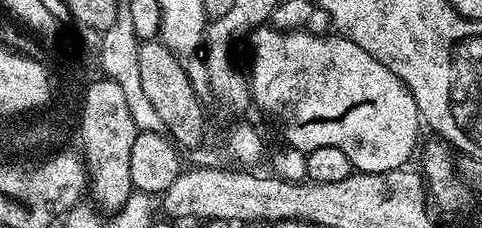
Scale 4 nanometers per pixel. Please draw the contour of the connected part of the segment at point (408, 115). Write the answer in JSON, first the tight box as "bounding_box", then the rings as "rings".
{"bounding_box":[248,24,420,174],"rings":[[[267,24],[257,27],[249,35],[248,43],[254,49],[254,67],[248,70],[253,105],[258,105],[282,125],[283,136],[295,150],[309,152],[325,146],[340,148],[355,171],[364,174],[403,169],[420,146],[420,119],[410,89],[384,68],[380,60],[368,56],[360,44],[352,44],[352,40],[341,36],[321,38],[318,34],[306,33],[275,30]]]}

